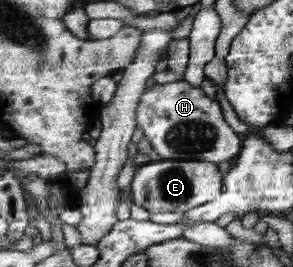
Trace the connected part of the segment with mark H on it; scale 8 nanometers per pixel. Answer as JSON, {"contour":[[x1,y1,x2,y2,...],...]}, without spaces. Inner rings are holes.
{"contour":[[184,79,170,84,155,84,144,93,143,99,137,110,137,128,142,131,143,137,147,137,153,145,157,159,211,162,221,164,231,158,239,157,243,151,244,136,237,133,225,118,224,110,220,102,206,96,202,88,193,87]]}

